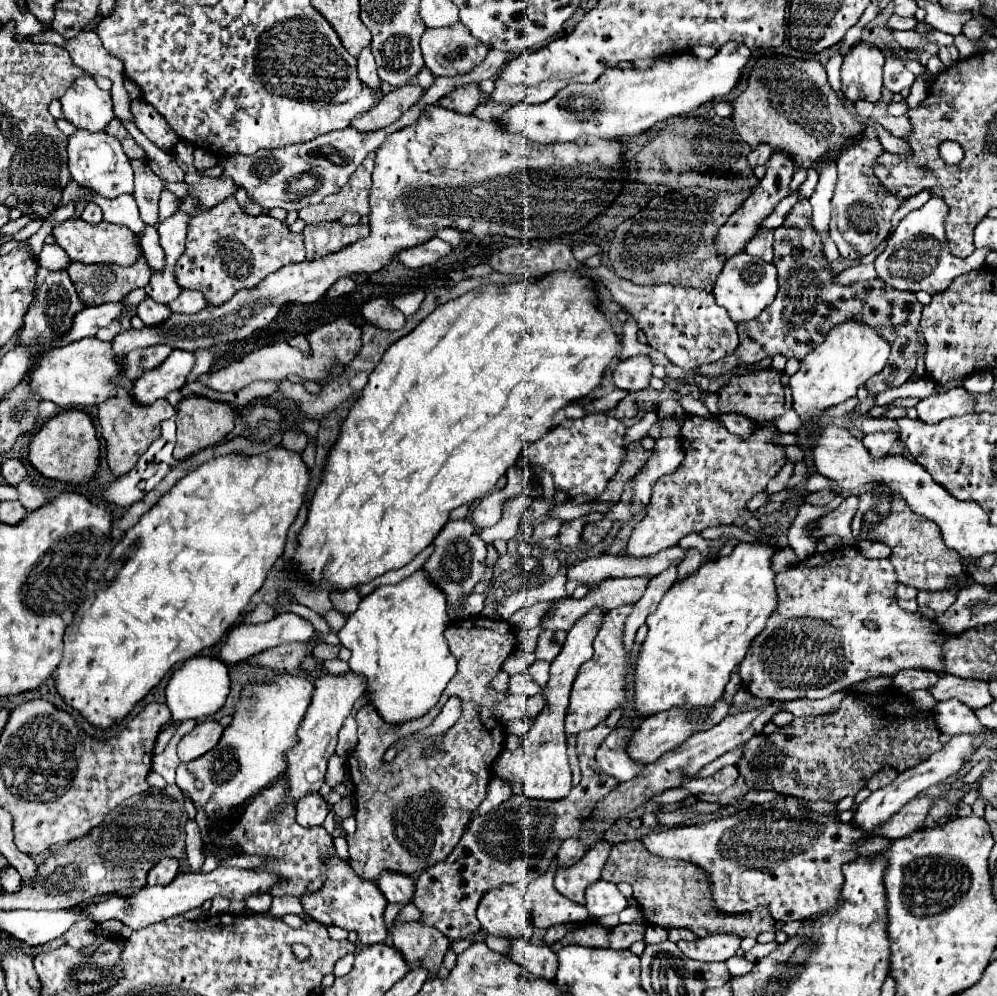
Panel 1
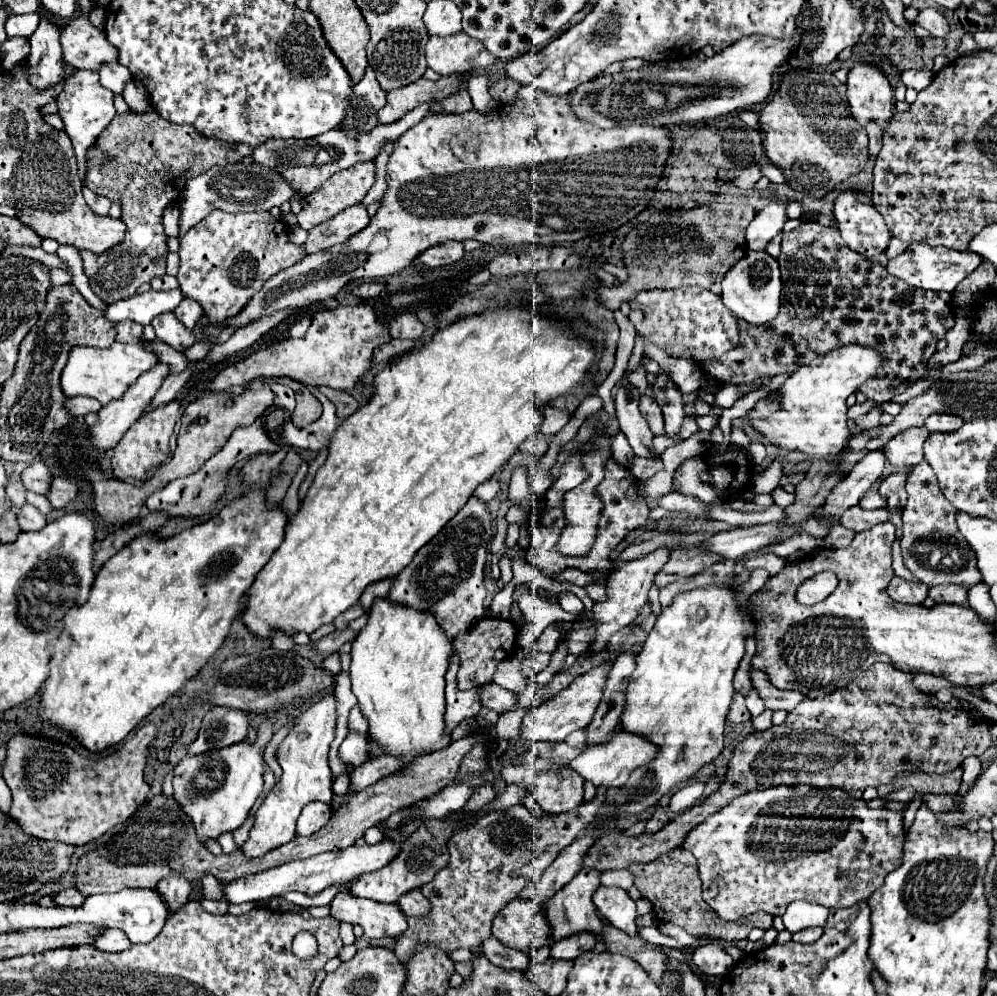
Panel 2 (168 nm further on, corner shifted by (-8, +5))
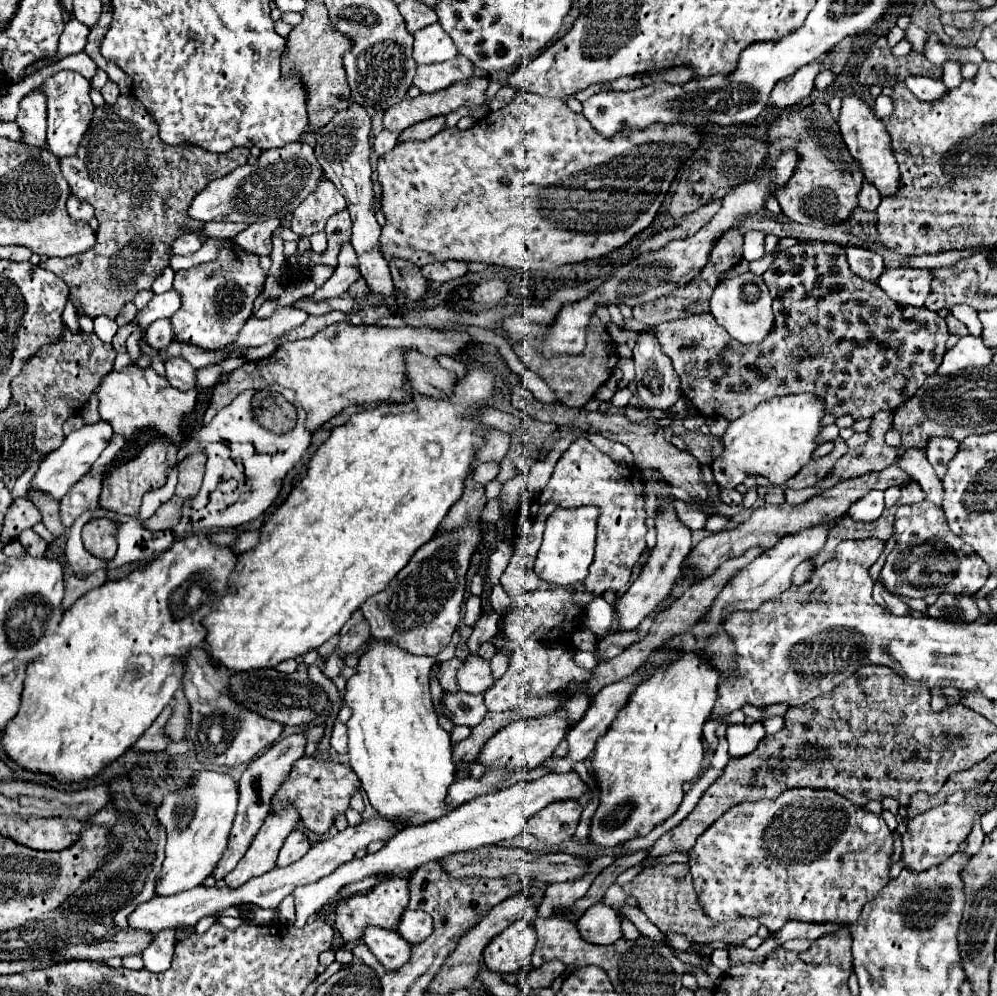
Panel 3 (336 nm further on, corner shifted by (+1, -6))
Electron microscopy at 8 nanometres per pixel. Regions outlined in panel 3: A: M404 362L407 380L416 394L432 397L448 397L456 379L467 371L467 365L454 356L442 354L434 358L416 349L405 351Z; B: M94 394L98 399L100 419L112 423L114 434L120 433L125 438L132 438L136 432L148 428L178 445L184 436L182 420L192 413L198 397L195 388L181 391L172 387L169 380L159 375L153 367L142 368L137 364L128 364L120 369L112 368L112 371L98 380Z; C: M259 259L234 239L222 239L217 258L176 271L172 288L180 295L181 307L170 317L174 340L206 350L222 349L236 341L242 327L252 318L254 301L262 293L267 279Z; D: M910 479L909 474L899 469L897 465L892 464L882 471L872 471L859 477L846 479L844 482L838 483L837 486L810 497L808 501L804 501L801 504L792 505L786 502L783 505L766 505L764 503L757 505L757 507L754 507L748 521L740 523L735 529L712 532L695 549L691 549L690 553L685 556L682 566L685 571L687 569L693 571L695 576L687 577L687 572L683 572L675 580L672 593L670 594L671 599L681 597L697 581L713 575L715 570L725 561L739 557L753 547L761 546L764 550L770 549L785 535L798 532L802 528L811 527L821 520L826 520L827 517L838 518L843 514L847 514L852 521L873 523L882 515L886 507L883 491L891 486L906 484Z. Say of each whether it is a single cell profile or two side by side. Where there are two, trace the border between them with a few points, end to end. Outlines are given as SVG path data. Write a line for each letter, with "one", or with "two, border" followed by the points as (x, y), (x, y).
A: two, border (436, 358), (446, 368), (456, 378)
B: one
C: one
D: two, border (882, 492), (879, 489), (869, 490), (848, 508), (847, 513)

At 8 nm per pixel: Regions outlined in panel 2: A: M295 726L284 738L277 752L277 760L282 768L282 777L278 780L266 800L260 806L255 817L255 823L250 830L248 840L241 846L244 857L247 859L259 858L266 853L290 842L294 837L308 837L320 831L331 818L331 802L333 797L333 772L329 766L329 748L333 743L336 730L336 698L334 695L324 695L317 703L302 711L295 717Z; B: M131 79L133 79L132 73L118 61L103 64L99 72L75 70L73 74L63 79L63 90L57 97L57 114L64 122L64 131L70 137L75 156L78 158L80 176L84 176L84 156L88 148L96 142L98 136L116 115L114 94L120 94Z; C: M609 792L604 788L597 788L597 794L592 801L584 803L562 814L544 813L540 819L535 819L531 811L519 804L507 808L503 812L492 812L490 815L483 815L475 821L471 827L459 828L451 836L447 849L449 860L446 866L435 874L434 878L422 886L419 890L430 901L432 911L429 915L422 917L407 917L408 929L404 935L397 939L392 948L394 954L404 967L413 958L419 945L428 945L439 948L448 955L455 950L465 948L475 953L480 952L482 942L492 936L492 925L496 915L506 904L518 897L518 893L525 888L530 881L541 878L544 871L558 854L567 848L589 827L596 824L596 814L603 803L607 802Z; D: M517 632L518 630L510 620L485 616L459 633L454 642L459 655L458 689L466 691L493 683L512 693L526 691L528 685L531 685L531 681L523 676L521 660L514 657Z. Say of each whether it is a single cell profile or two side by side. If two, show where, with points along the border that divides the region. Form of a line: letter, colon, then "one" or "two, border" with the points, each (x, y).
A: two, border (329, 804), (324, 801), (311, 801), (297, 818), (295, 836)
B: two, border (99, 72), (98, 80), (114, 93)
C: one
D: two, border (513, 656), (507, 656), (495, 667), (491, 675), (491, 682)

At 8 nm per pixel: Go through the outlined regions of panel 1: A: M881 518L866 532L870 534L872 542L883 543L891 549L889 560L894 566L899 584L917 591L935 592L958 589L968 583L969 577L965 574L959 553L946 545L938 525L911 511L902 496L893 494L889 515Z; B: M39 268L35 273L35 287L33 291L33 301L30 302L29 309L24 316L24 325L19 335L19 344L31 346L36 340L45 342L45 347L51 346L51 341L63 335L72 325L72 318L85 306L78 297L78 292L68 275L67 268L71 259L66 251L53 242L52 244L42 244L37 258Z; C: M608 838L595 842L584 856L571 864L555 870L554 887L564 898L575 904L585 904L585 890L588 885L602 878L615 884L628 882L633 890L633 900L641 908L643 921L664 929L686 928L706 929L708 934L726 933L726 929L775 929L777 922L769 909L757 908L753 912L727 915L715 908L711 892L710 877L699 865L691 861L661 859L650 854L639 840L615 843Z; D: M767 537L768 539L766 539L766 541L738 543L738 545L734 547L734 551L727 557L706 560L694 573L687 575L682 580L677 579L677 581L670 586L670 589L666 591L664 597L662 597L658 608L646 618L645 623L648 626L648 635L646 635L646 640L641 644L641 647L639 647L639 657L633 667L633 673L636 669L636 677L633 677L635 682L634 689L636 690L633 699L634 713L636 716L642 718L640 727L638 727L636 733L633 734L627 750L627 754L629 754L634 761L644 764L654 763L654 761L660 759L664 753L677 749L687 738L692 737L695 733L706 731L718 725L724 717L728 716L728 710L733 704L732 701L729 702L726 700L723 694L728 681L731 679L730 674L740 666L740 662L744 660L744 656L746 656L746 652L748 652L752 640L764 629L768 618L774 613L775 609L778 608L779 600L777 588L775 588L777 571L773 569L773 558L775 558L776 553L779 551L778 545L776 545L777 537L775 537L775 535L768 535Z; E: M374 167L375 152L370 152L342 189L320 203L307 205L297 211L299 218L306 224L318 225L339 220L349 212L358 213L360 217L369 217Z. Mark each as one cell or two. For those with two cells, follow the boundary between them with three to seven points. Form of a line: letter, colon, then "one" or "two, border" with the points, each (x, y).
A: one
B: two, border (39, 268), (43, 267), (49, 270), (66, 269)
C: two, border (612, 842), (609, 854), (601, 870), (601, 877)
D: two, border (723, 697), (711, 707), (696, 707), (691, 710), (671, 707), (642, 718)
E: one

